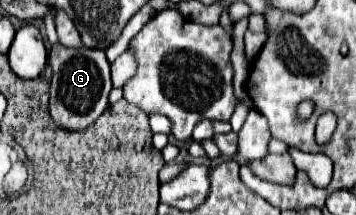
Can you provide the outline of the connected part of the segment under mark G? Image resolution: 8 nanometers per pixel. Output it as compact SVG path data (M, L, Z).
M54 44L48 62L52 66L50 114L54 122L66 130L88 128L108 108L108 94L112 90L112 80L106 54L102 50L66 48L62 44Z

